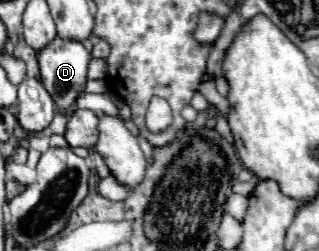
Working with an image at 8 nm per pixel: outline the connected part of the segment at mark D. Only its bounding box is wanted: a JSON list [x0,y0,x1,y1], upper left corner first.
[36,36,92,112]

